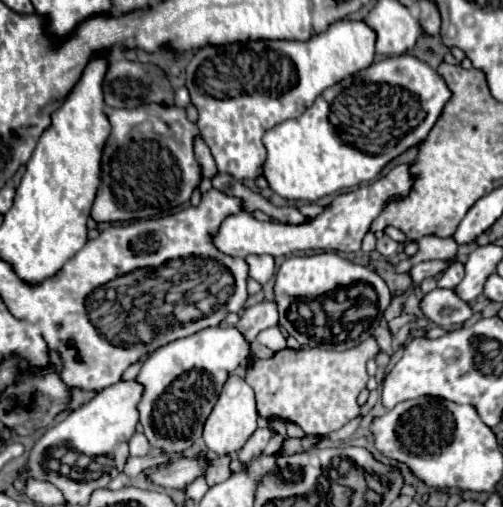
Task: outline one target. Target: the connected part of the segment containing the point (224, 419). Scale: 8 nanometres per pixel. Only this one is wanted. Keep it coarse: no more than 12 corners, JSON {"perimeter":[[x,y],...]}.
{"perimeter":[[226,380],[204,424],[218,456],[236,454],[258,428],[254,390]]}

